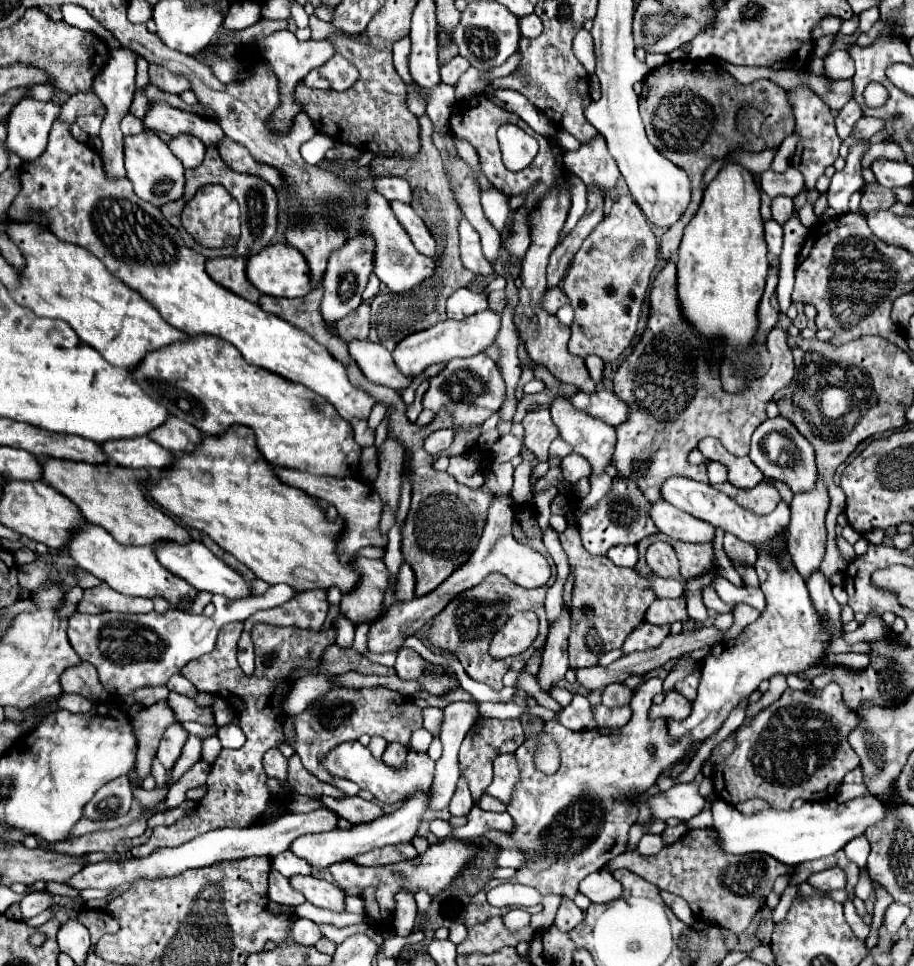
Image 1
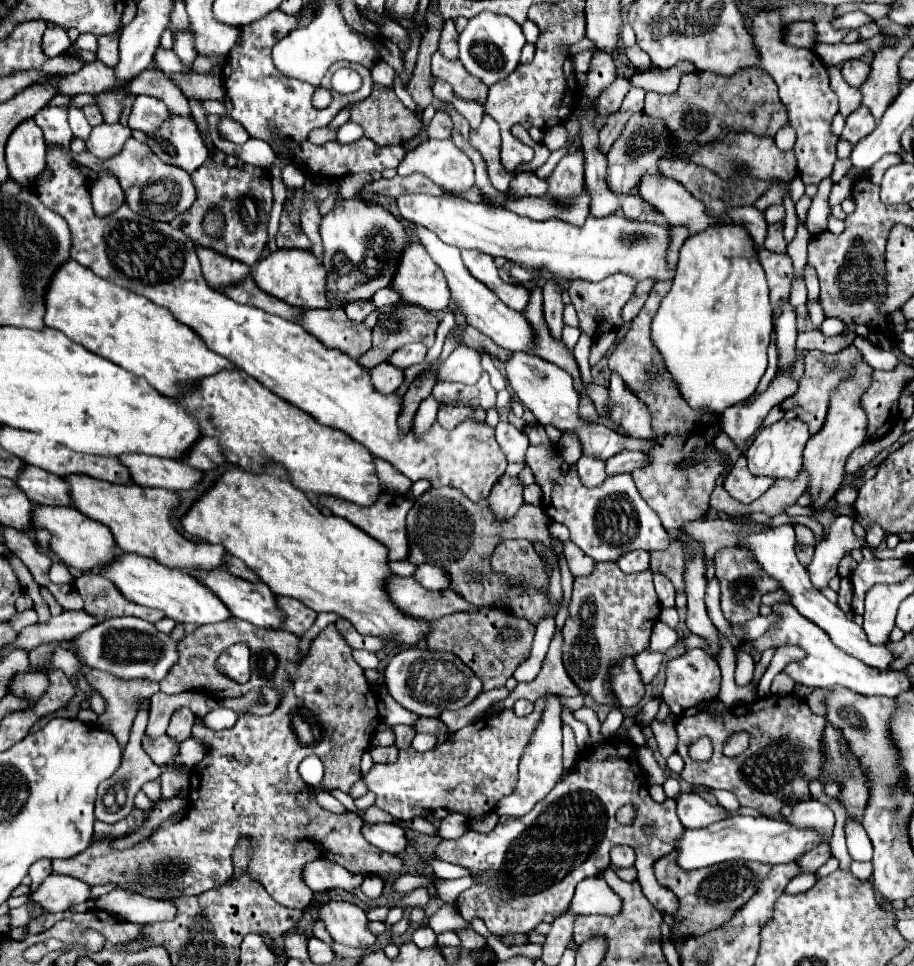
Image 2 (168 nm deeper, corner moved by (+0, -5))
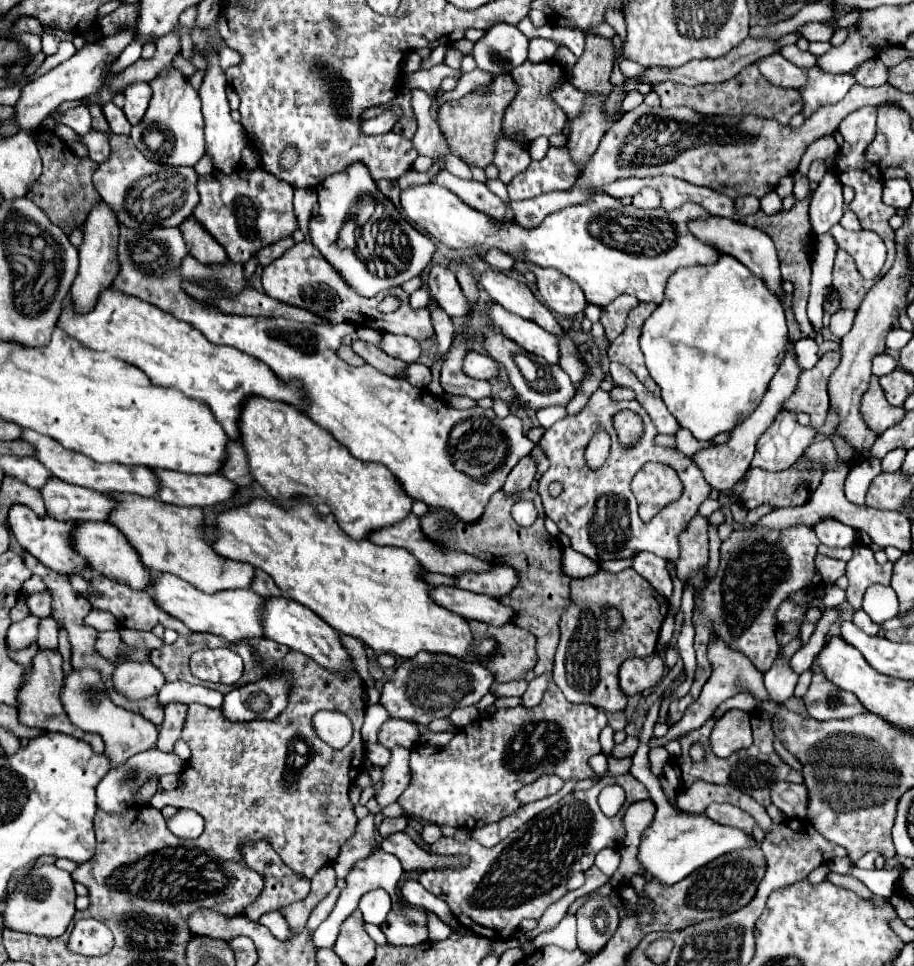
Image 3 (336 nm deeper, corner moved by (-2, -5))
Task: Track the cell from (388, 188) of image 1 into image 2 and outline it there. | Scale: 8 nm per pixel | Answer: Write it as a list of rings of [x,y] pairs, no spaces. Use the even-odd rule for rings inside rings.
[[[405,194],[397,198],[397,206],[405,220],[429,228],[445,244],[457,248],[475,248],[493,258],[505,258],[519,266],[533,270],[547,270],[557,278],[599,282],[617,272],[635,278],[637,282],[651,278],[671,280],[675,268],[667,266],[667,248],[671,242],[671,228],[641,220],[629,220],[625,216],[587,216],[583,226],[565,224],[563,220],[533,222],[517,216],[505,208],[493,208],[489,204],[473,204],[455,196],[429,196],[429,194]]]

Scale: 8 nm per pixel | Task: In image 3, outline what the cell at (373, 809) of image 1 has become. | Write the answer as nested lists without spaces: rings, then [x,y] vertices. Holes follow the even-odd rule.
[[[395,832],[387,838],[383,838],[381,848],[385,852],[397,856],[405,870],[431,870],[431,868],[467,864],[467,858],[463,858],[463,856],[435,856],[431,852],[425,852],[405,832]]]

